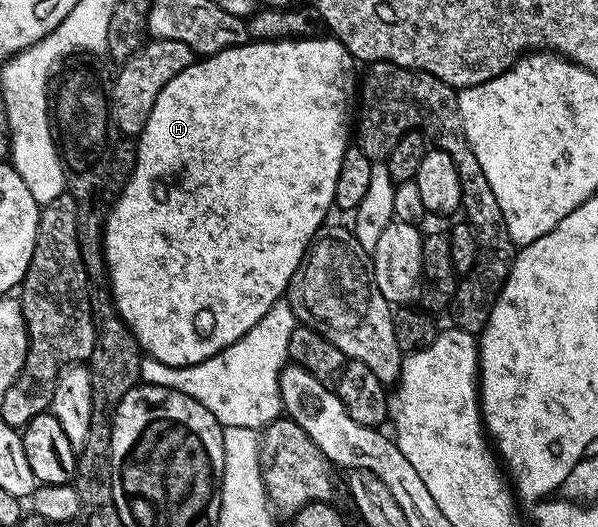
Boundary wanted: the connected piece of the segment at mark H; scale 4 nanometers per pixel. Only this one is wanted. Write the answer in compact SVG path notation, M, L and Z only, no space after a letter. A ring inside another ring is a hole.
M317 37L314 39L265 39L263 41L249 41L237 47L227 48L216 55L201 58L193 61L189 67L182 69L178 77L174 77L158 93L158 101L154 101L154 109L150 109L146 125L138 137L137 142L137 164L134 165L132 175L126 181L126 185L121 189L119 197L112 205L108 217L104 221L104 261L106 264L106 282L112 293L112 303L116 306L116 311L122 317L122 321L132 331L132 336L140 343L140 350L145 356L162 361L171 367L192 367L196 363L206 361L214 357L222 349L226 349L232 343L237 343L251 327L273 307L280 298L287 292L294 273L306 253L306 249L312 244L312 239L316 235L319 227L325 226L328 210L331 212L334 207L334 181L338 181L338 169L342 165L342 153L350 145L348 139L348 126L354 123L354 100L358 95L358 71L356 75L357 60L353 59L352 54L337 41L334 37Z

